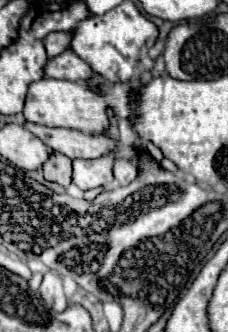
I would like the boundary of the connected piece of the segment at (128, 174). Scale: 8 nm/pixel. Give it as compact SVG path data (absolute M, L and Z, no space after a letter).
M116 160L116 162L114 162L114 178L116 178L122 186L130 184L136 176L138 176L138 168L136 168L132 162L128 162L128 160Z

